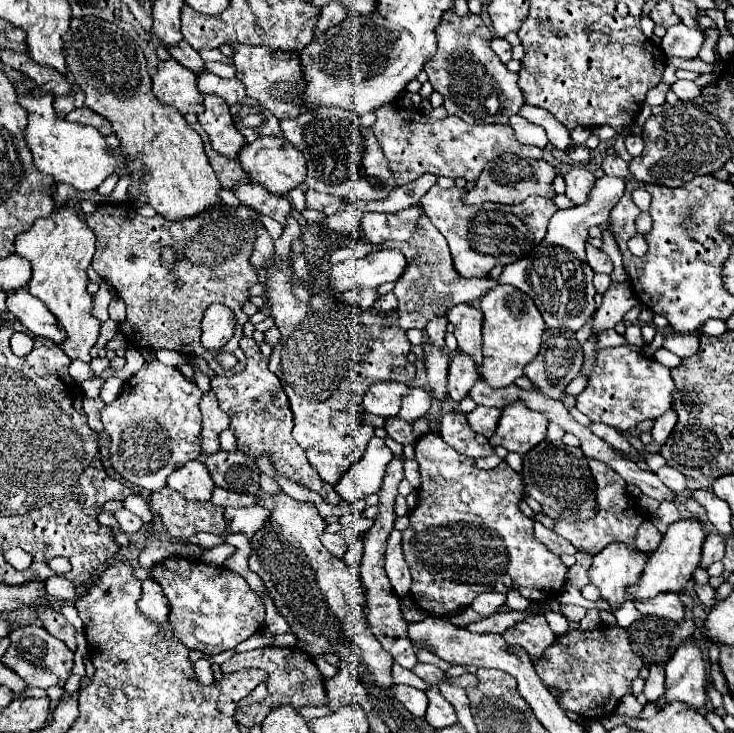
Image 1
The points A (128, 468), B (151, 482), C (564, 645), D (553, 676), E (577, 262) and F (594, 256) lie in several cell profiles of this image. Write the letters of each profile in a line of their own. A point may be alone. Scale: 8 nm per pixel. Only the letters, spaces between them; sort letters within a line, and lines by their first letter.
A B
C D
E
F

